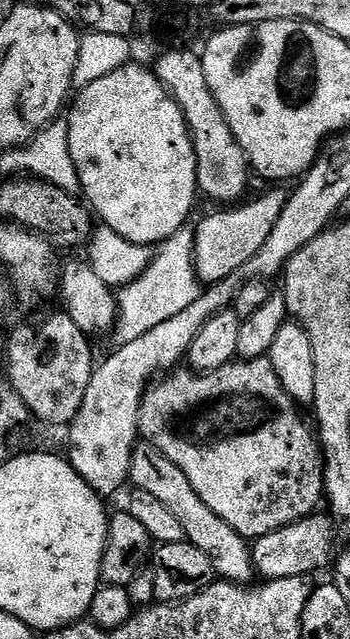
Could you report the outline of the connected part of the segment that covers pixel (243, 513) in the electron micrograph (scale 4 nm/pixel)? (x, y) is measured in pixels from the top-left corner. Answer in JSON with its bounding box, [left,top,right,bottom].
[139,356,325,539]

